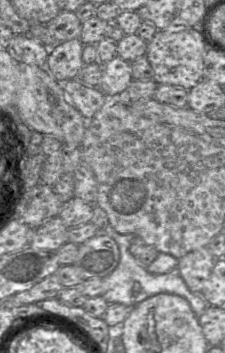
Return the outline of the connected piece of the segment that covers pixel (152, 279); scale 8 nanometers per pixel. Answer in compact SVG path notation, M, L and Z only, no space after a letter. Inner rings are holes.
M114 230L102 231L112 238L120 250L120 261L117 268L106 277L103 283L103 295L101 296L108 304L119 303L127 307L134 307L145 299L158 294L177 295L188 301L192 311L200 317L206 310L208 304L200 294L191 292L180 274L177 271L170 271L165 274L151 274L141 266L137 259L129 252L131 239L136 235L122 235Z

